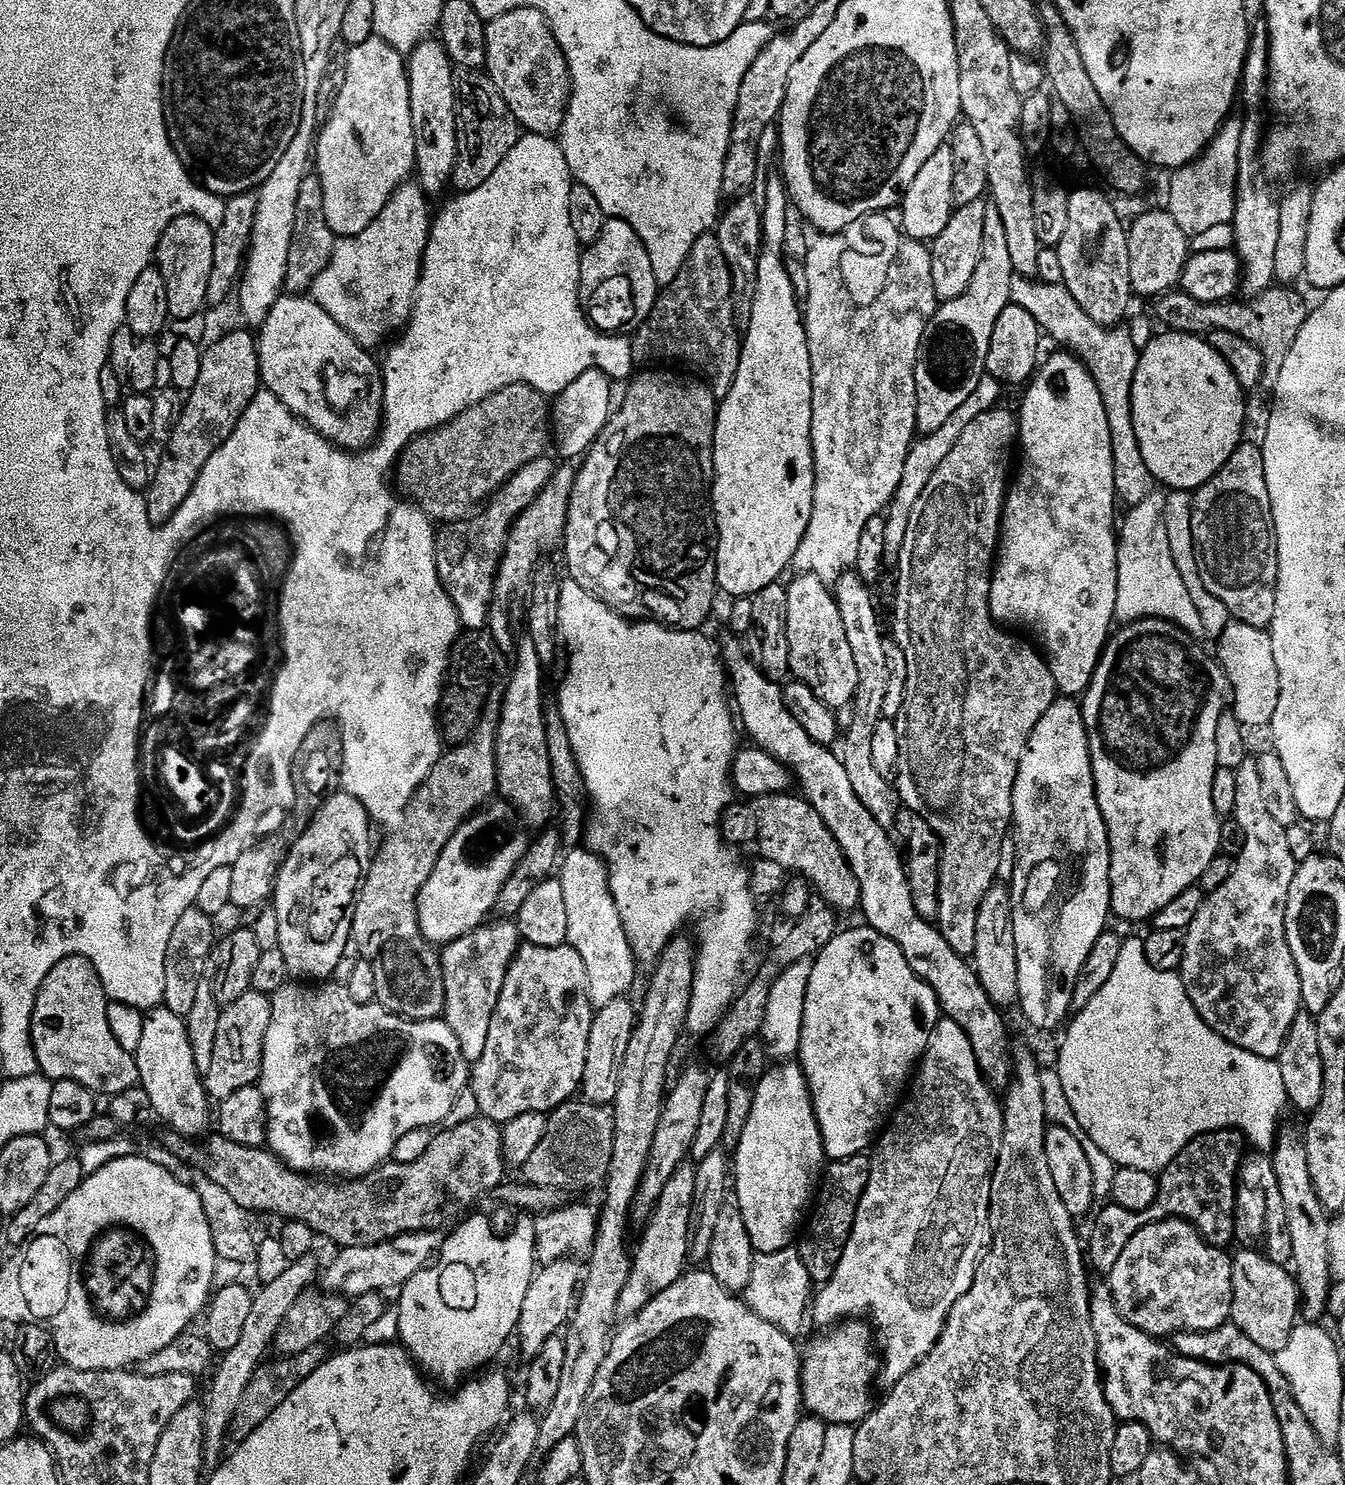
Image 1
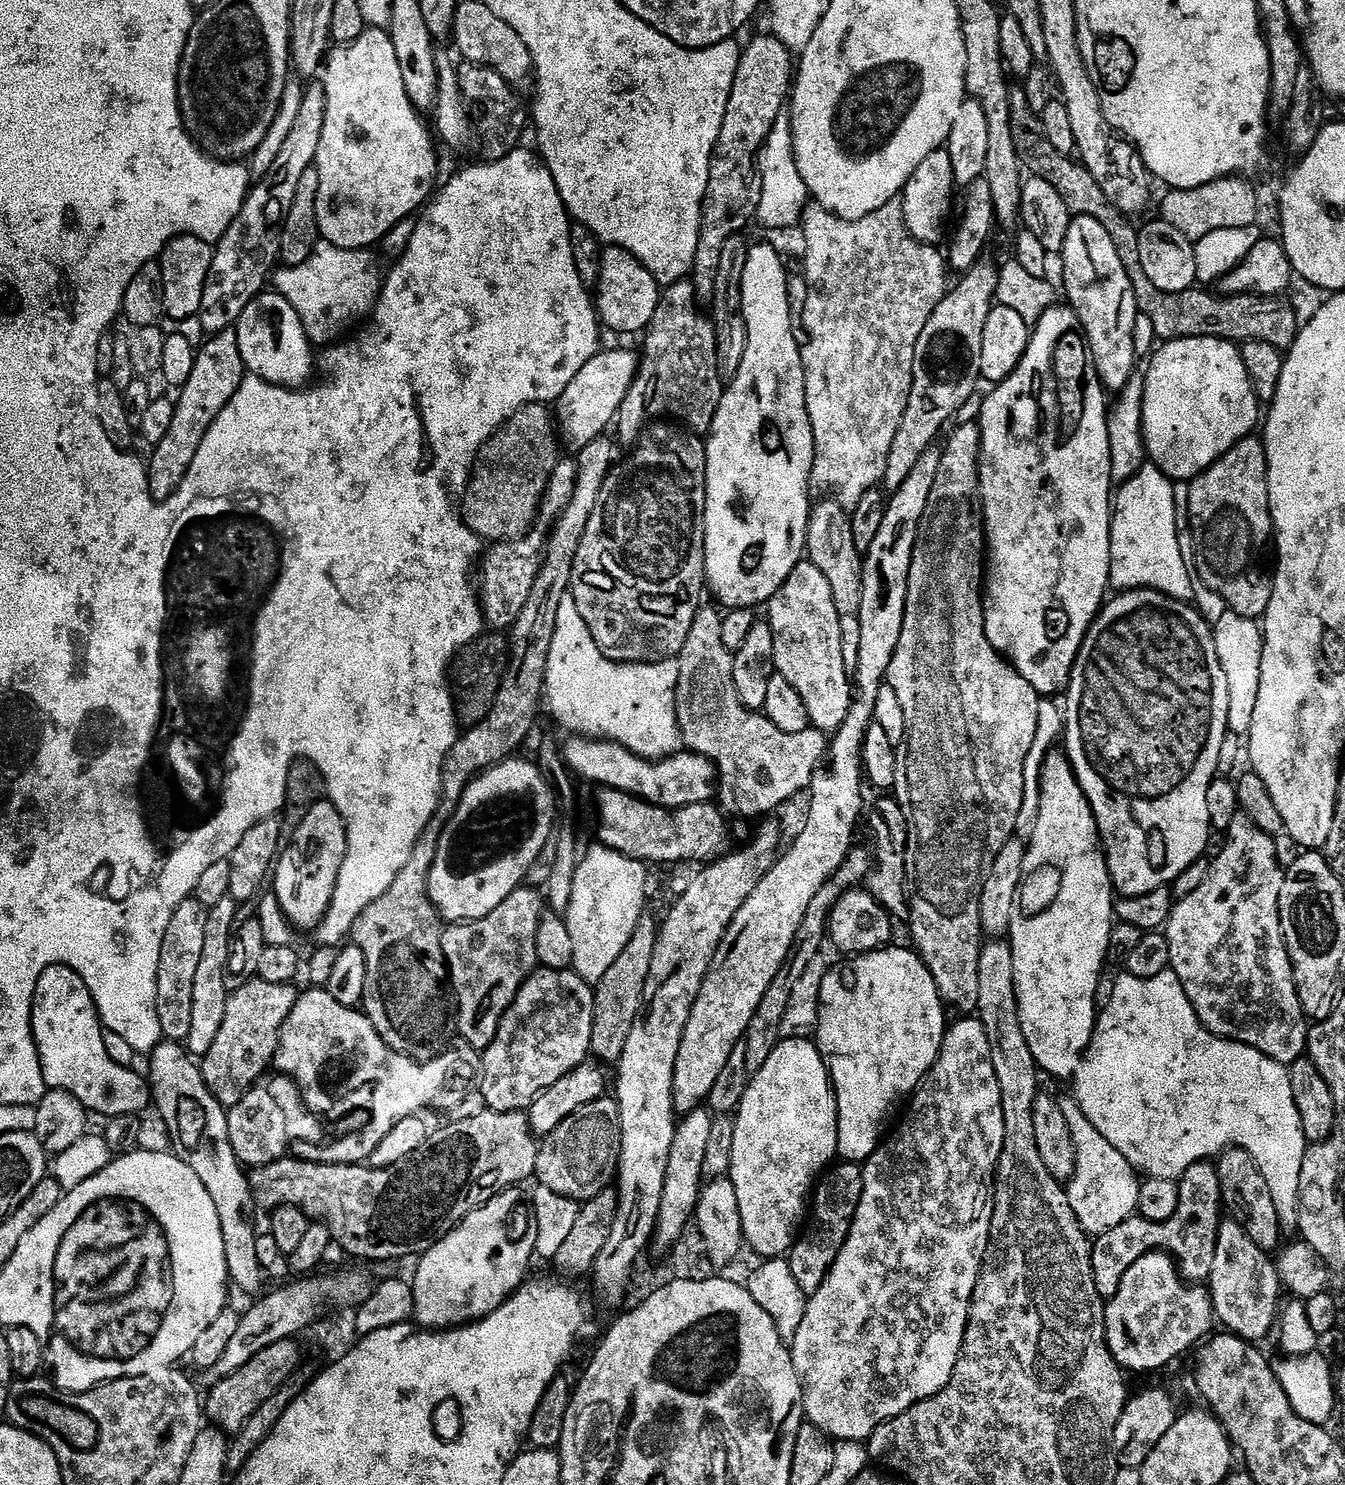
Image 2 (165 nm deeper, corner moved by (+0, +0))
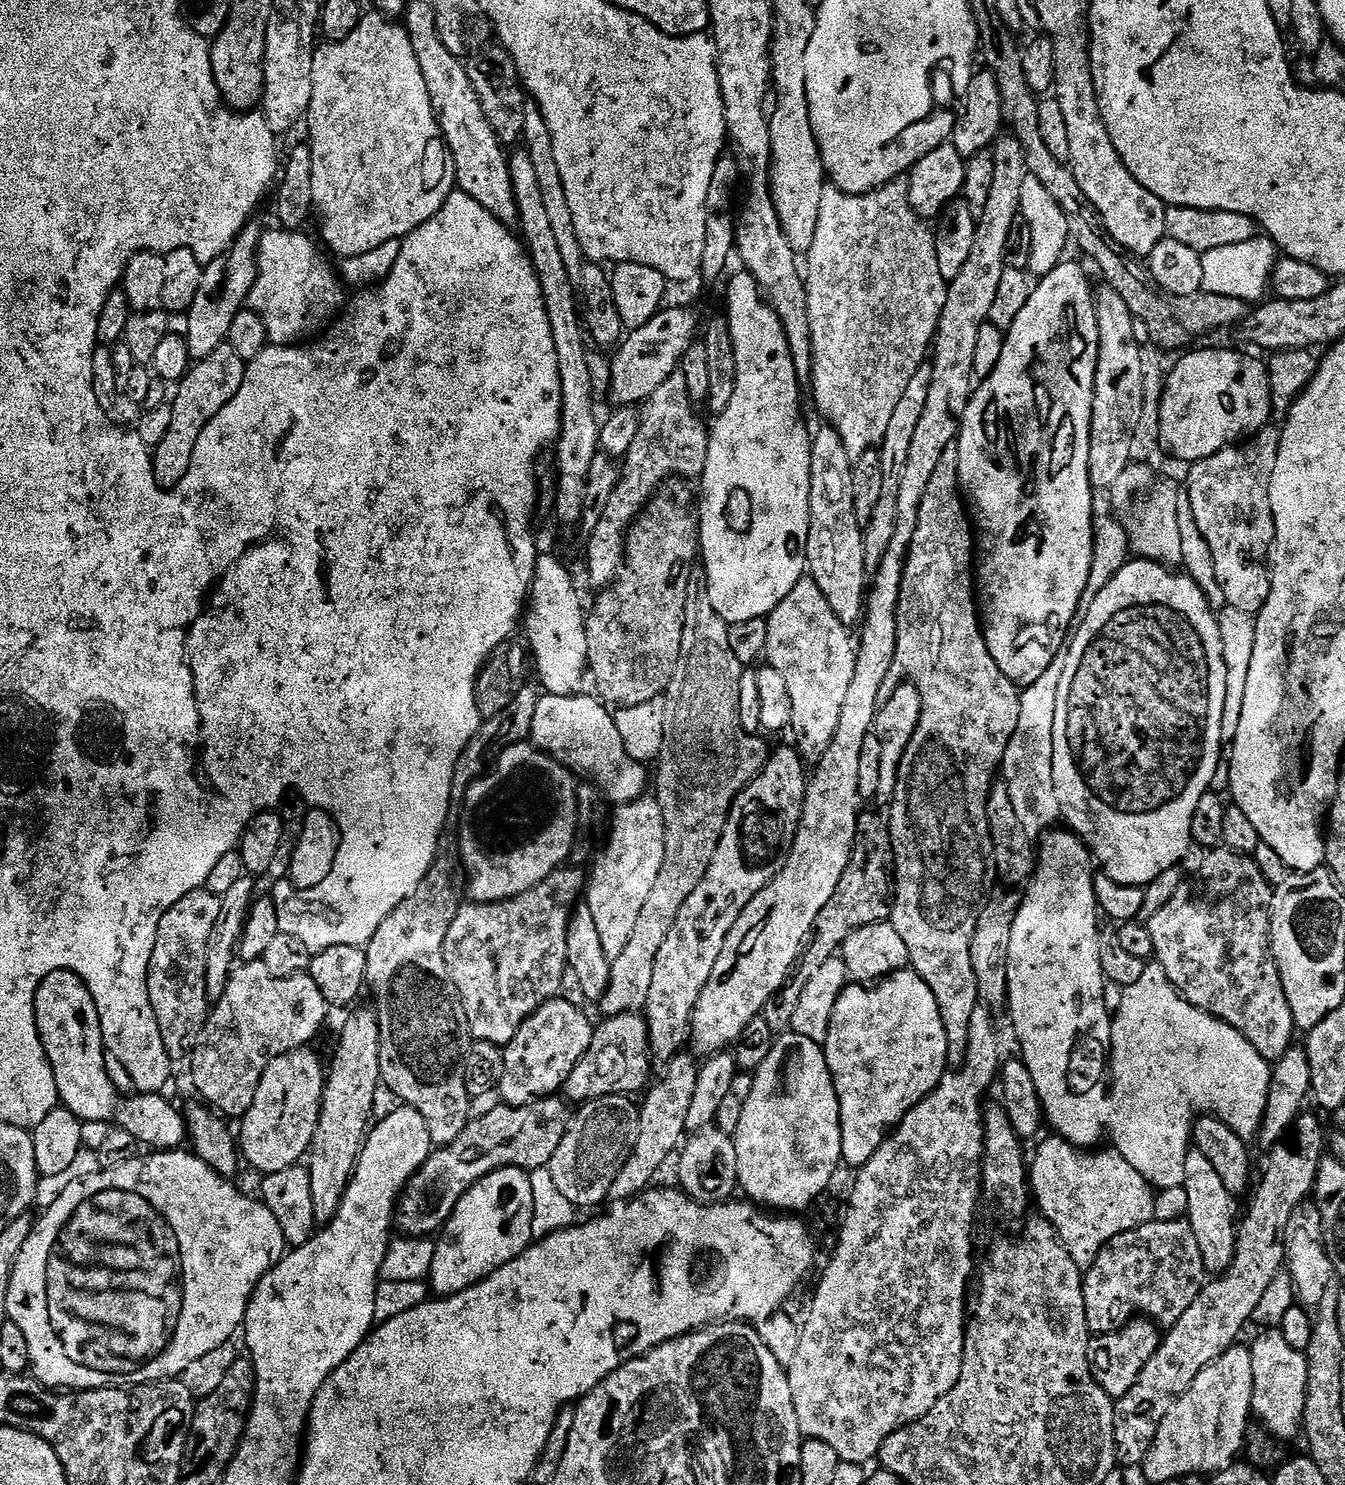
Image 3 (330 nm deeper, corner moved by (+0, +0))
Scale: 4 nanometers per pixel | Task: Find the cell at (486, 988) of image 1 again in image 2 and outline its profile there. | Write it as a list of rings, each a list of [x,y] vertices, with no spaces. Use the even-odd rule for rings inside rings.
[[[521,886],[498,906],[498,910],[490,910],[486,918],[452,922],[444,928],[442,950],[448,960],[450,969],[450,987],[458,1005],[458,1032],[464,1035],[463,1043],[467,1047],[483,1050],[494,1042],[498,1034],[498,1026],[506,1014],[506,1010],[514,1002],[518,990],[528,981],[528,977],[537,971],[538,946],[536,935],[540,920],[546,913],[546,900],[537,889],[531,886]]]

